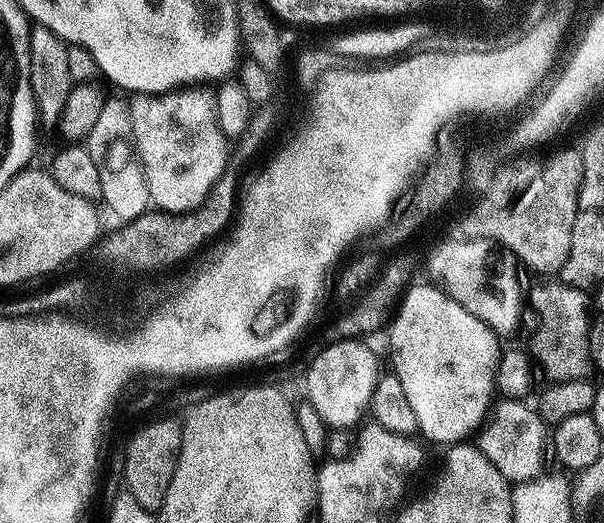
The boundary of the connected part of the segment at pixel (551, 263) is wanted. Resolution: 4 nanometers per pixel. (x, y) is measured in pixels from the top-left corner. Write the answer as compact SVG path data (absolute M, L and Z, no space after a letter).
M578 147L563 148L558 152L552 151L551 164L547 164L547 172L527 188L527 196L511 208L511 212L503 212L503 216L487 216L487 220L479 220L475 228L483 232L483 240L490 240L492 245L506 250L520 265L532 268L543 274L558 274L561 266L565 266L565 258L569 258L569 245L573 243L573 218L577 218L577 202L579 201L579 187L583 177L583 153Z

